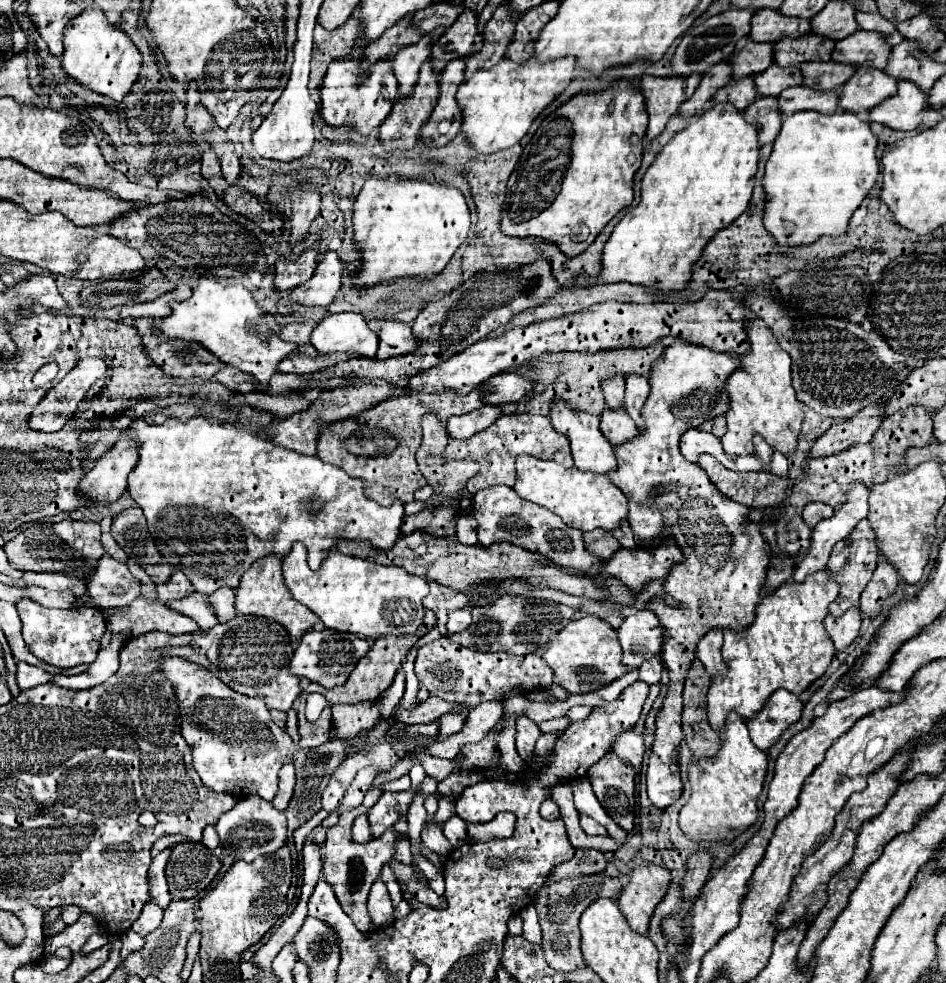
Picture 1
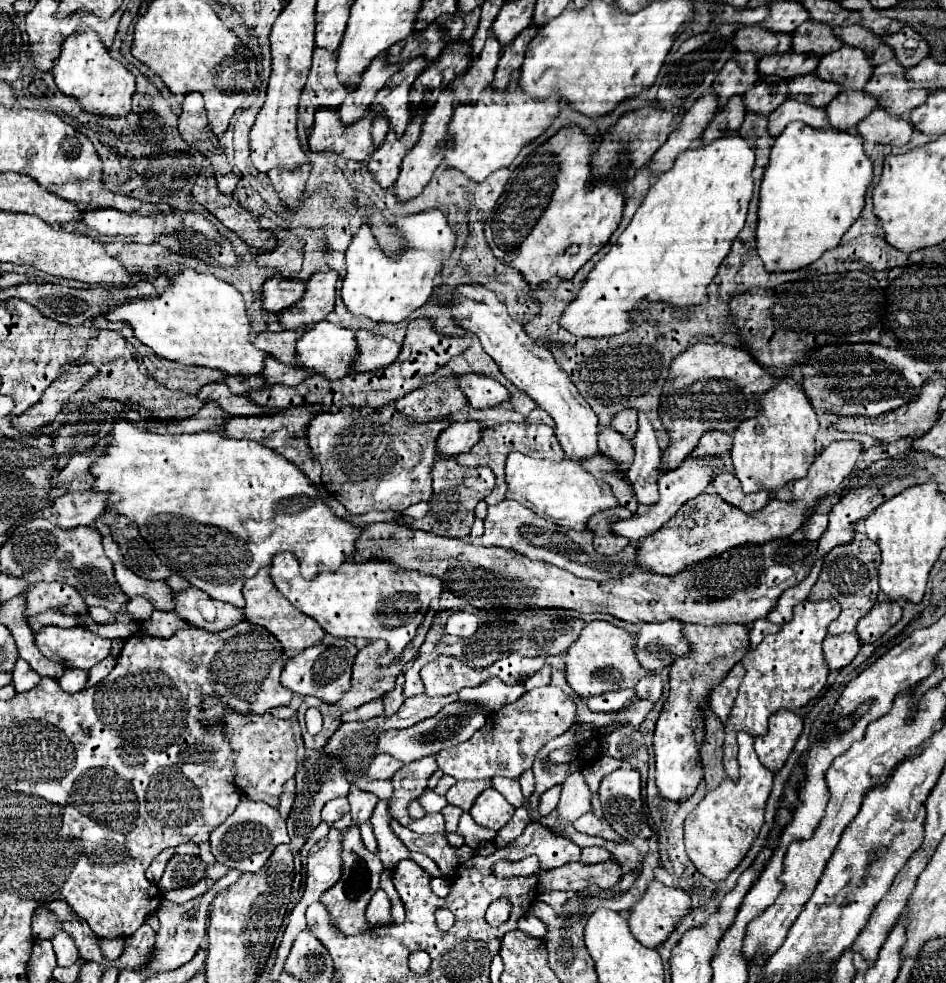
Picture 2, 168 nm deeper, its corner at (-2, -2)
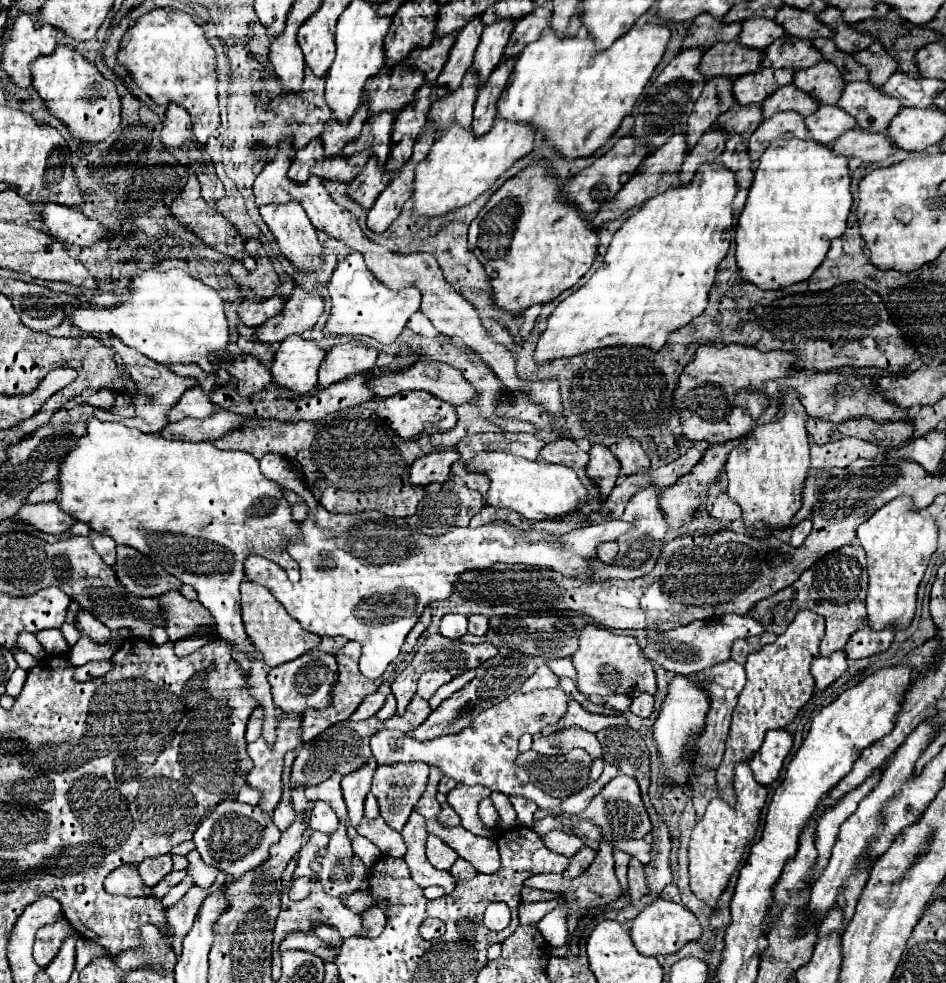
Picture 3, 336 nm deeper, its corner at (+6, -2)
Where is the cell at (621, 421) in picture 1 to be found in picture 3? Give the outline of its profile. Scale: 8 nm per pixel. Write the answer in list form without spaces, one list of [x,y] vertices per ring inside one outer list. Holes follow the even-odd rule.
[[[596,443],[590,447],[590,461],[588,461],[586,473],[600,485],[600,495],[602,499],[606,499],[620,475],[620,463],[606,445]]]

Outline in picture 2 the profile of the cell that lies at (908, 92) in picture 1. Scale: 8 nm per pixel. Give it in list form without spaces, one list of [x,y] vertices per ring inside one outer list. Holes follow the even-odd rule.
[[[874,109],[864,121],[858,123],[856,133],[866,143],[880,145],[906,145],[914,133],[914,127],[904,117],[892,117],[882,109]]]

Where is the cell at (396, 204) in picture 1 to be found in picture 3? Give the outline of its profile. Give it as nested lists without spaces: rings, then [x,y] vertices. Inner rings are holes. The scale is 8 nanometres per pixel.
[[[350,251],[344,261],[340,261],[328,281],[328,293],[332,299],[332,313],[326,321],[324,333],[340,335],[368,335],[380,343],[392,343],[402,329],[406,327],[412,313],[420,309],[420,291],[414,285],[408,285],[400,291],[394,291],[380,283],[364,263],[364,257],[358,251]]]

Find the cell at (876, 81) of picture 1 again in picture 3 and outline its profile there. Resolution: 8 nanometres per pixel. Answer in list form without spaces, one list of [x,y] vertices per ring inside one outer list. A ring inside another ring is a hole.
[[[820,105],[818,111],[806,117],[812,139],[824,145],[834,143],[844,131],[856,127],[856,119],[838,105]]]

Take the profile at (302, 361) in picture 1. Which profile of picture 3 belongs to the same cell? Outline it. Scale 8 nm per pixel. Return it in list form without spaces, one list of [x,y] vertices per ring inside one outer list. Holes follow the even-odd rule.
[[[234,355],[232,365],[226,369],[230,375],[234,375],[238,379],[240,395],[250,397],[254,393],[264,391],[266,387],[270,387],[274,383],[270,369],[254,355],[246,355],[246,359],[242,355]]]

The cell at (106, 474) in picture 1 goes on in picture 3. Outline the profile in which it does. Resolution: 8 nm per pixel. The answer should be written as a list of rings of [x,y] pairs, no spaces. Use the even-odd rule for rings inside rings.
[[[58,501],[24,505],[24,507],[20,507],[16,517],[20,521],[26,521],[26,523],[34,525],[36,529],[40,529],[44,533],[52,533],[56,537],[66,533],[72,527],[72,523],[74,523],[74,517],[70,513],[62,511]]]

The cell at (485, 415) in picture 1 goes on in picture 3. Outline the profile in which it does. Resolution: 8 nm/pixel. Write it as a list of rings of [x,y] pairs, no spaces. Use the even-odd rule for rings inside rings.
[[[456,447],[452,449],[434,449],[424,457],[418,457],[410,467],[412,485],[428,485],[428,483],[444,483],[450,475],[450,465],[460,459]]]

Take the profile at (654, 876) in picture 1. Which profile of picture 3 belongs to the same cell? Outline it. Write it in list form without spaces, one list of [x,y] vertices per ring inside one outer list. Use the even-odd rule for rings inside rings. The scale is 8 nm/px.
[[[658,897],[650,905],[646,905],[630,923],[632,923],[630,925],[630,935],[632,935],[632,941],[634,941],[636,949],[642,955],[648,955],[648,957],[674,953],[684,943],[688,943],[692,939],[698,939],[700,931],[702,931],[698,919],[694,917],[694,913],[690,909],[686,909],[684,905],[674,903],[670,899],[664,899],[664,897]]]

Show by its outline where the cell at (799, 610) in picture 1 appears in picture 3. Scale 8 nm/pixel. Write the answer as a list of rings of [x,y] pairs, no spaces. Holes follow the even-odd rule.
[[[798,611],[794,621],[788,625],[774,643],[764,645],[760,651],[754,651],[746,659],[746,685],[738,697],[738,705],[732,713],[732,725],[726,739],[726,751],[720,767],[716,769],[718,793],[730,805],[736,803],[734,795],[734,763],[740,759],[750,759],[764,741],[768,729],[780,729],[788,725],[796,713],[806,705],[814,693],[814,677],[810,673],[810,663],[818,655],[818,643],[824,637],[824,619],[814,611]]]

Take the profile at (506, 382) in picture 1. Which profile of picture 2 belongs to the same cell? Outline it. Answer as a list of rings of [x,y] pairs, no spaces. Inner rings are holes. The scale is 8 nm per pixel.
[[[456,375],[456,379],[458,379],[458,387],[464,391],[470,407],[474,407],[474,409],[494,407],[494,405],[500,405],[510,399],[508,389],[492,377]]]

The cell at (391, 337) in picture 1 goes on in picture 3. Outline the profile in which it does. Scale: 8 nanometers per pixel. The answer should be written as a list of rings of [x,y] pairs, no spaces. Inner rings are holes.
[[[356,339],[336,345],[328,351],[324,363],[320,365],[320,387],[328,387],[352,373],[370,371],[376,365],[376,359],[378,351],[374,347],[364,347]]]

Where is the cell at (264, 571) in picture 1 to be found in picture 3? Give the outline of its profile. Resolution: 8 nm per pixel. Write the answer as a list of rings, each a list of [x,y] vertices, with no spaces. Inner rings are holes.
[[[242,581],[242,619],[244,619],[244,629],[250,637],[250,641],[256,645],[256,649],[262,653],[264,663],[268,667],[278,667],[286,661],[292,661],[300,655],[304,655],[308,649],[316,649],[320,643],[318,635],[312,635],[310,631],[304,631],[300,627],[300,623],[296,623],[296,619],[292,619],[284,607],[280,605],[280,601],[276,601],[276,597],[264,589],[258,583],[252,581]]]

